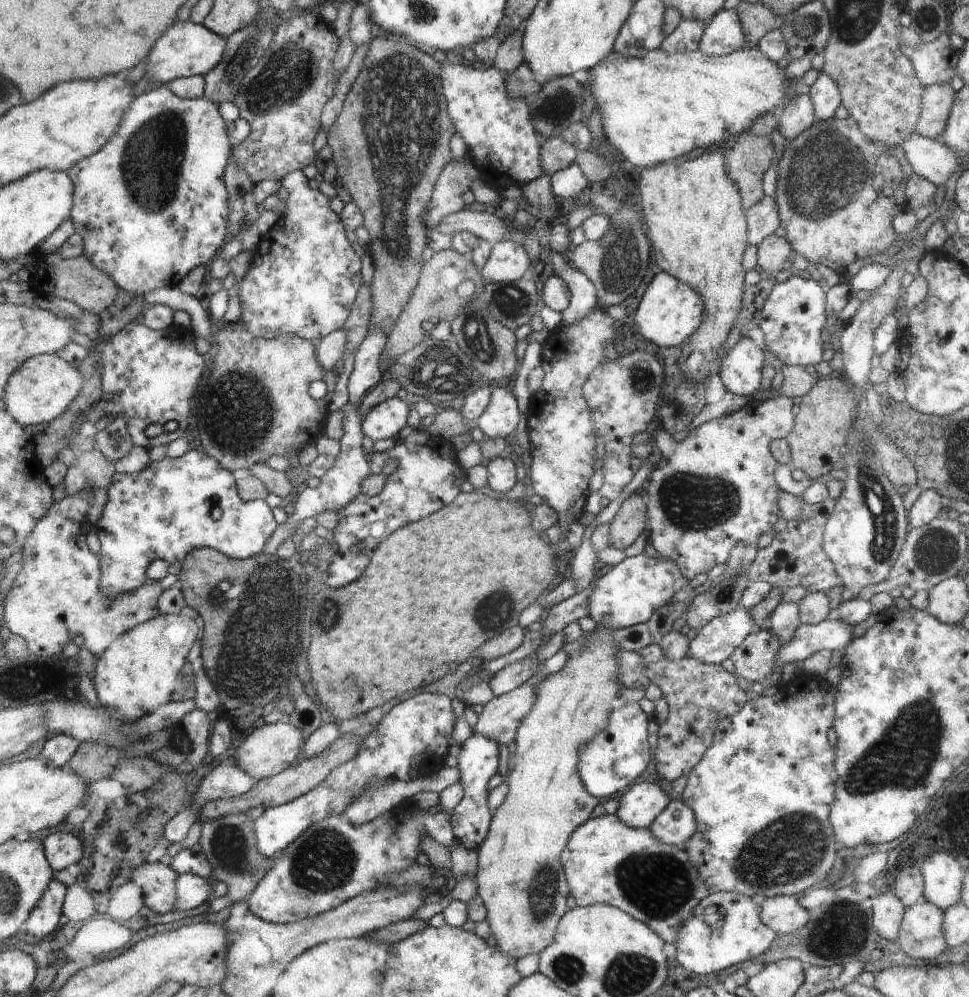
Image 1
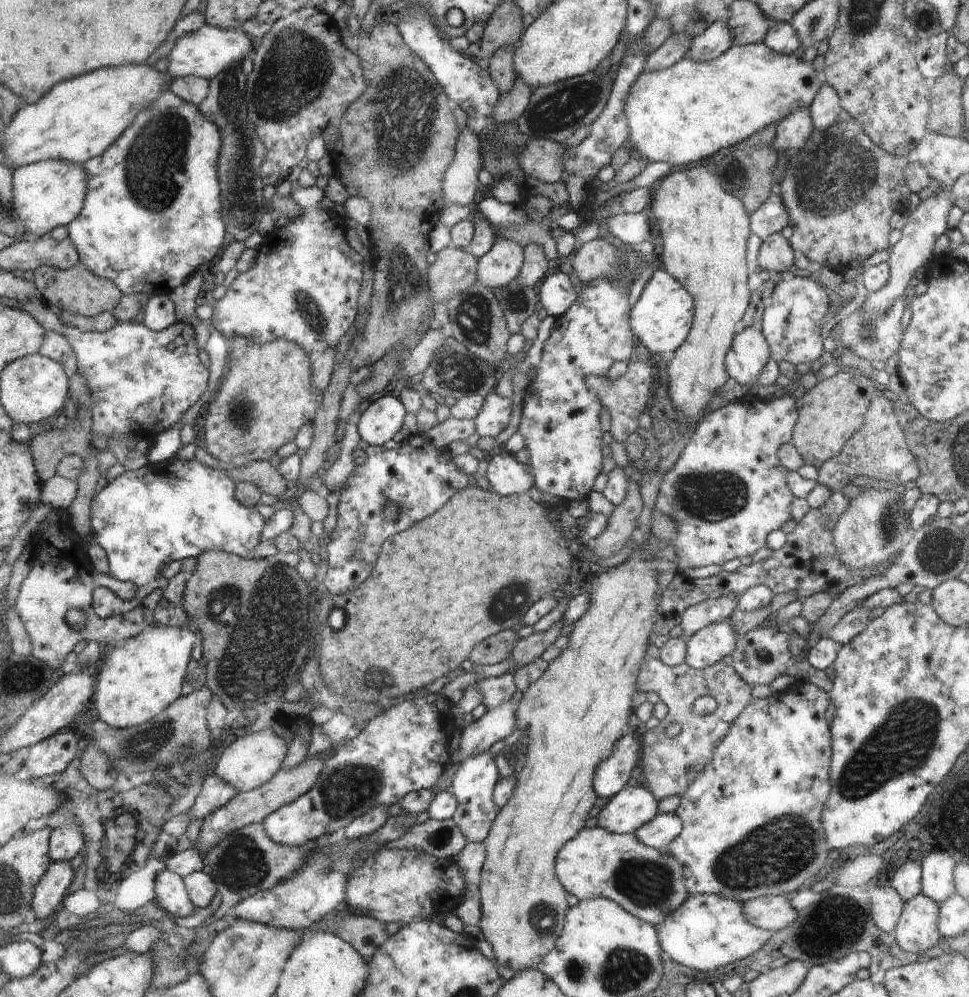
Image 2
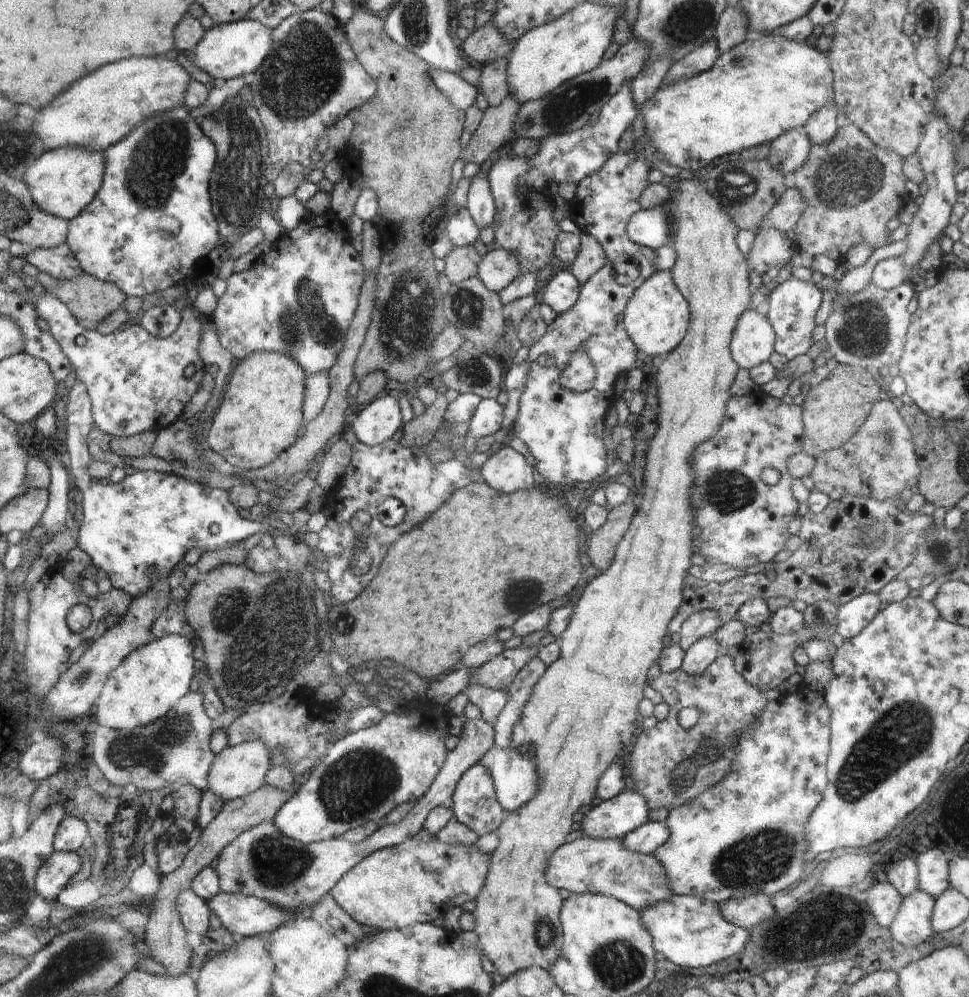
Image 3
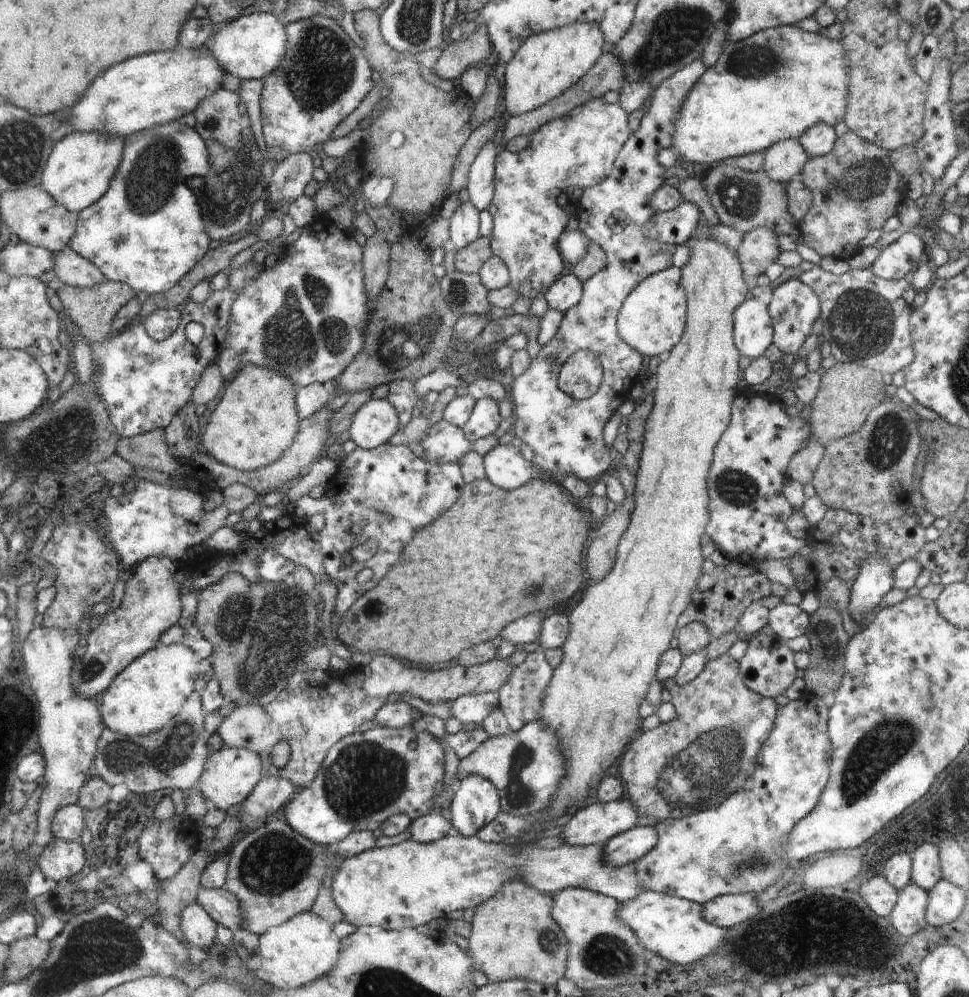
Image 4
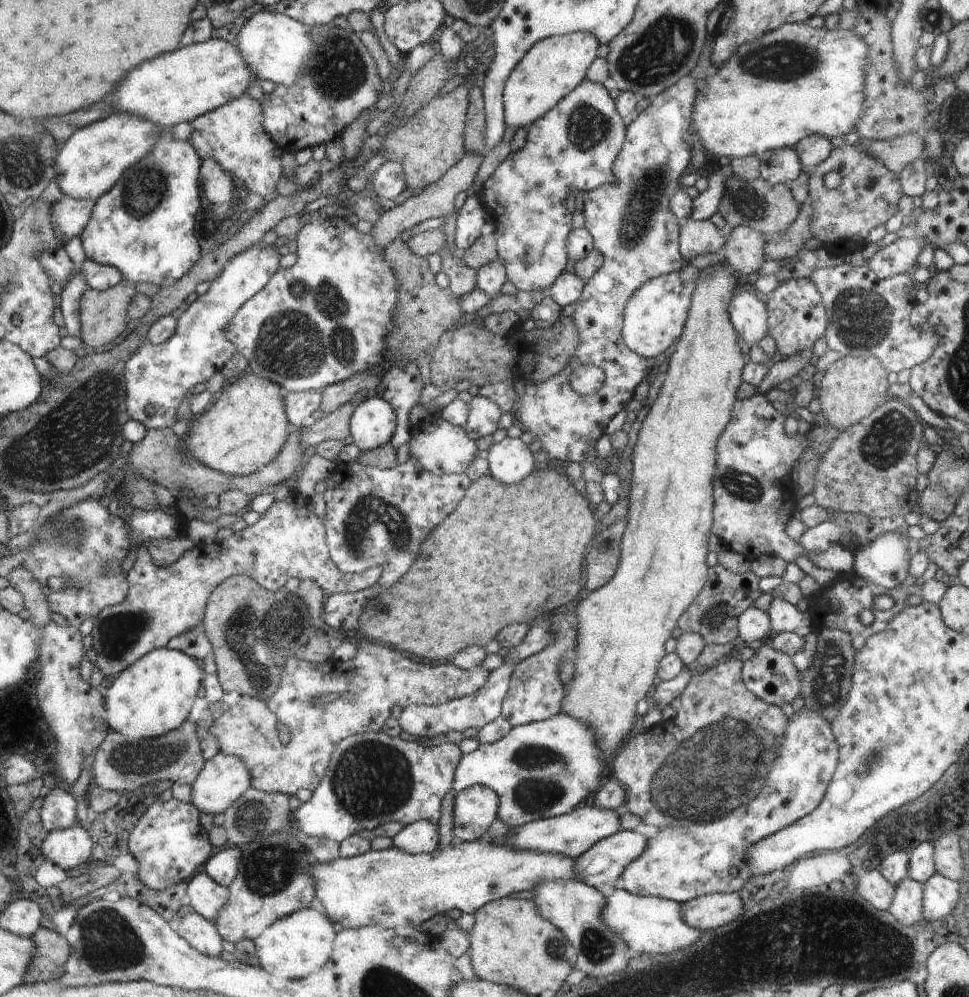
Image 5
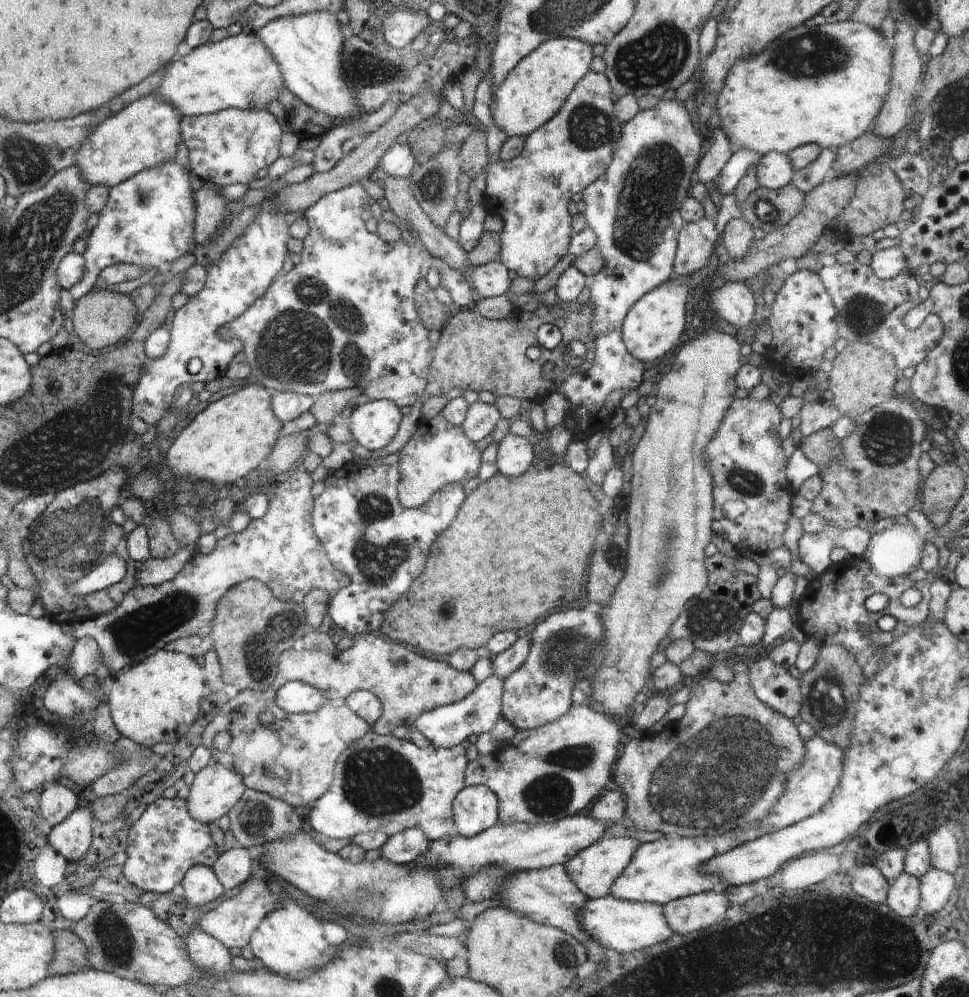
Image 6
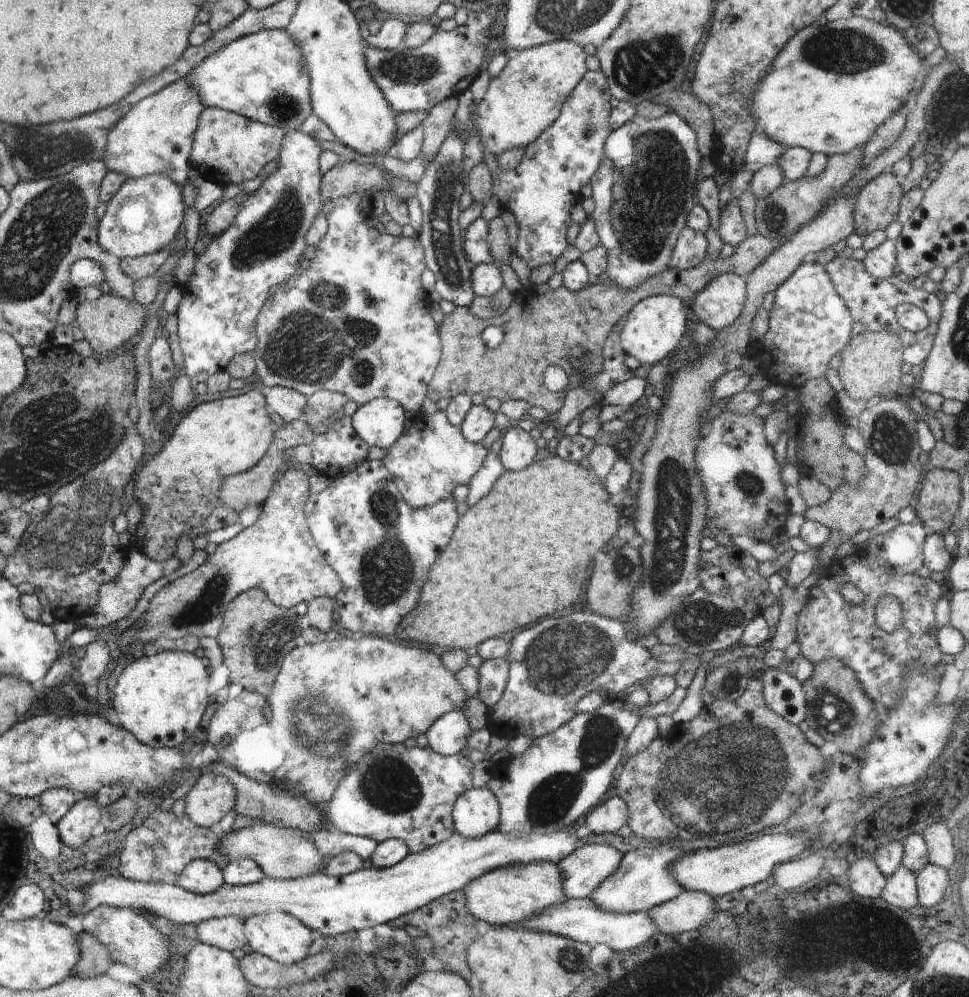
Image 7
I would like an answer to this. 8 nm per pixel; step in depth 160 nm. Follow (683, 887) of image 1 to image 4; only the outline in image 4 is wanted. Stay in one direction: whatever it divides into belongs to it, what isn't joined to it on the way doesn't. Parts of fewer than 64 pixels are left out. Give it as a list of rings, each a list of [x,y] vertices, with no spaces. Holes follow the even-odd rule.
[[[455,832],[431,843],[417,843],[409,839],[389,847],[374,847],[344,859],[334,870],[331,895],[343,914],[342,921],[357,927],[378,925],[386,930],[401,931],[427,925],[430,920],[447,917],[456,910],[476,909],[492,899],[507,883],[516,880],[552,896],[559,890],[574,887],[608,895],[619,903],[631,901],[644,891],[635,863],[623,867],[610,865],[605,860],[602,846],[573,847],[565,844],[552,849],[536,848],[534,845],[524,847],[516,842],[510,845],[506,842],[485,842],[476,835],[465,837]]]

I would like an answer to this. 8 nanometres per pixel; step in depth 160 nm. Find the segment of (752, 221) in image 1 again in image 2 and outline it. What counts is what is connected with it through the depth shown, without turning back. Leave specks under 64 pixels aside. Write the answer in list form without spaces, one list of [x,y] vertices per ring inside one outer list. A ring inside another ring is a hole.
[[[775,192],[749,216],[749,229],[763,241],[768,235],[784,230],[790,225],[789,220],[789,212],[782,197]]]

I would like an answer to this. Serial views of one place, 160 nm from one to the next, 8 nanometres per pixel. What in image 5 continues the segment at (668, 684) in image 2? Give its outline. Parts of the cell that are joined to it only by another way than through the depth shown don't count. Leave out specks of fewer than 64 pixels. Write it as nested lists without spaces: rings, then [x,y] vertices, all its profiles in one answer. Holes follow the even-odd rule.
[[[727,657],[721,660],[714,667],[708,668],[706,672],[702,674],[694,674],[691,676],[686,690],[682,692],[680,696],[680,708],[678,708],[678,714],[674,719],[669,721],[661,721],[658,724],[654,724],[646,732],[640,732],[629,738],[629,740],[622,746],[620,754],[617,754],[616,760],[612,763],[614,766],[614,777],[618,778],[624,788],[628,790],[628,802],[626,802],[626,811],[639,816],[642,819],[642,823],[652,828],[686,828],[688,824],[698,822],[712,822],[712,820],[718,820],[726,814],[730,814],[734,808],[738,808],[740,804],[748,804],[752,798],[758,796],[760,788],[764,786],[765,769],[772,766],[772,760],[776,756],[776,748],[778,748],[779,740],[782,739],[784,732],[787,728],[787,717],[783,714],[780,707],[776,704],[767,704],[764,700],[757,698],[746,689],[741,678],[741,672],[743,661],[732,657]]]

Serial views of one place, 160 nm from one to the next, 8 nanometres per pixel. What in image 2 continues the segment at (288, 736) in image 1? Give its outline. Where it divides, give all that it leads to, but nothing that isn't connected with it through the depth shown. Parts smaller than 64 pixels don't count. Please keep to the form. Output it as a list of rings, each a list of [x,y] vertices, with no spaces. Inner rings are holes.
[[[270,729],[258,733],[247,733],[243,737],[236,738],[223,750],[215,764],[214,775],[233,786],[238,793],[258,789],[259,786],[266,785],[280,770],[288,747],[289,744]]]

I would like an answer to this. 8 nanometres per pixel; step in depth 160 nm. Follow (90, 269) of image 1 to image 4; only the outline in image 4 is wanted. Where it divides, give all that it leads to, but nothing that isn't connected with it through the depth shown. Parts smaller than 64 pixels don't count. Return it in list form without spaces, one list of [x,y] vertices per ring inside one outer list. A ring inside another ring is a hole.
[[[106,281],[98,287],[72,288],[64,285],[56,290],[64,306],[63,314],[76,326],[78,332],[90,343],[106,341],[112,333],[111,326],[119,310],[136,297],[136,291],[126,283]]]

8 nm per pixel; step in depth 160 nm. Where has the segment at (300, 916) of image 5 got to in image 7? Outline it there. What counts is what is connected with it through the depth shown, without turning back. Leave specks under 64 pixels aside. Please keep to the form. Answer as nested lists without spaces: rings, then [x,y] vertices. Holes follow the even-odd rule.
[[[283,912],[254,915],[244,920],[244,923],[245,937],[253,952],[267,956],[285,966],[300,962],[308,954],[308,948],[312,944],[312,932],[308,930],[308,927],[304,926],[300,919]]]

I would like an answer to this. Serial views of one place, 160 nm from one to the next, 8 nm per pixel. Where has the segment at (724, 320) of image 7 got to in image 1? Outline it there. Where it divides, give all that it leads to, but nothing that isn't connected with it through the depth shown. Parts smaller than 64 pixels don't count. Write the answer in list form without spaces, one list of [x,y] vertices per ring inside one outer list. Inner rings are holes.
[[[749,337],[740,340],[727,354],[720,359],[721,368],[716,376],[721,380],[726,392],[742,398],[752,398],[760,389],[762,368],[766,363],[762,347],[758,347]]]

